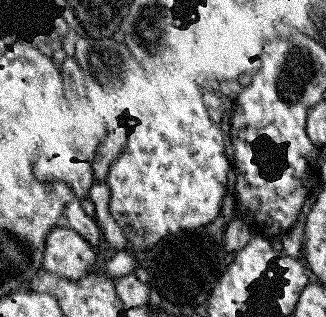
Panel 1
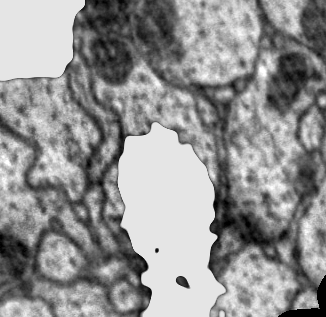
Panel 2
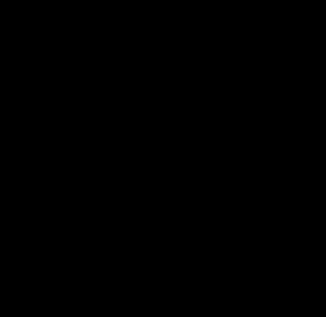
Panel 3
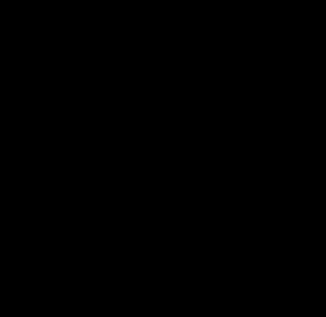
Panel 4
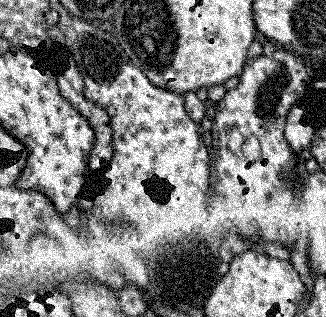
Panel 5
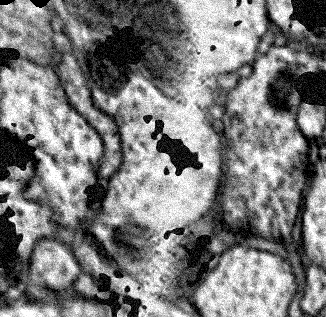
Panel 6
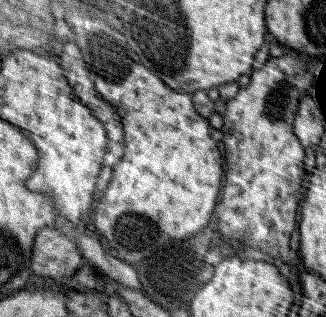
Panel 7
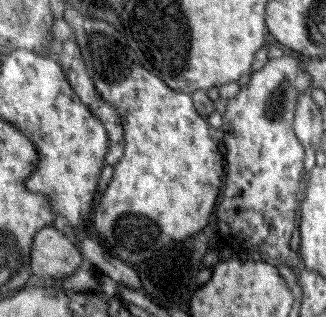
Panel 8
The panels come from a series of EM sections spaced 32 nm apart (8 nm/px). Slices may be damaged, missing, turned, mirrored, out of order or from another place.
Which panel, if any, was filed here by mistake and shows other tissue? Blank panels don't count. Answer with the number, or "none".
none

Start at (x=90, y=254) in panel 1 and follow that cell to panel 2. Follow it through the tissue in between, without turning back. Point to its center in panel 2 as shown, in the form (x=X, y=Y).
(x=58, y=258)

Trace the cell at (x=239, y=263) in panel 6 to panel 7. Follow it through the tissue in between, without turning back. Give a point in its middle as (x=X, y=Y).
(x=246, y=303)

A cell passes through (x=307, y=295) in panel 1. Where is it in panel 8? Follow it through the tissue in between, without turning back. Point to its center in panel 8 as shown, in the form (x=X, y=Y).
(x=317, y=292)

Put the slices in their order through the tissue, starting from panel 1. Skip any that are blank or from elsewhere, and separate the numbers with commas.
1, 2, 5, 6, 7, 8

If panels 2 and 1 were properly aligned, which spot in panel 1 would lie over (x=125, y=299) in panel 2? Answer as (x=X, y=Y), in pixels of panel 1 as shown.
(x=132, y=294)

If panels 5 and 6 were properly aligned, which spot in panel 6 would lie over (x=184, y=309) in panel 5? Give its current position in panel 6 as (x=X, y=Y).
(x=173, y=299)

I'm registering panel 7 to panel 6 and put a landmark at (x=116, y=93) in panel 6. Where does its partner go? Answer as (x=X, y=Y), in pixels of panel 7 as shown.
(x=119, y=83)

